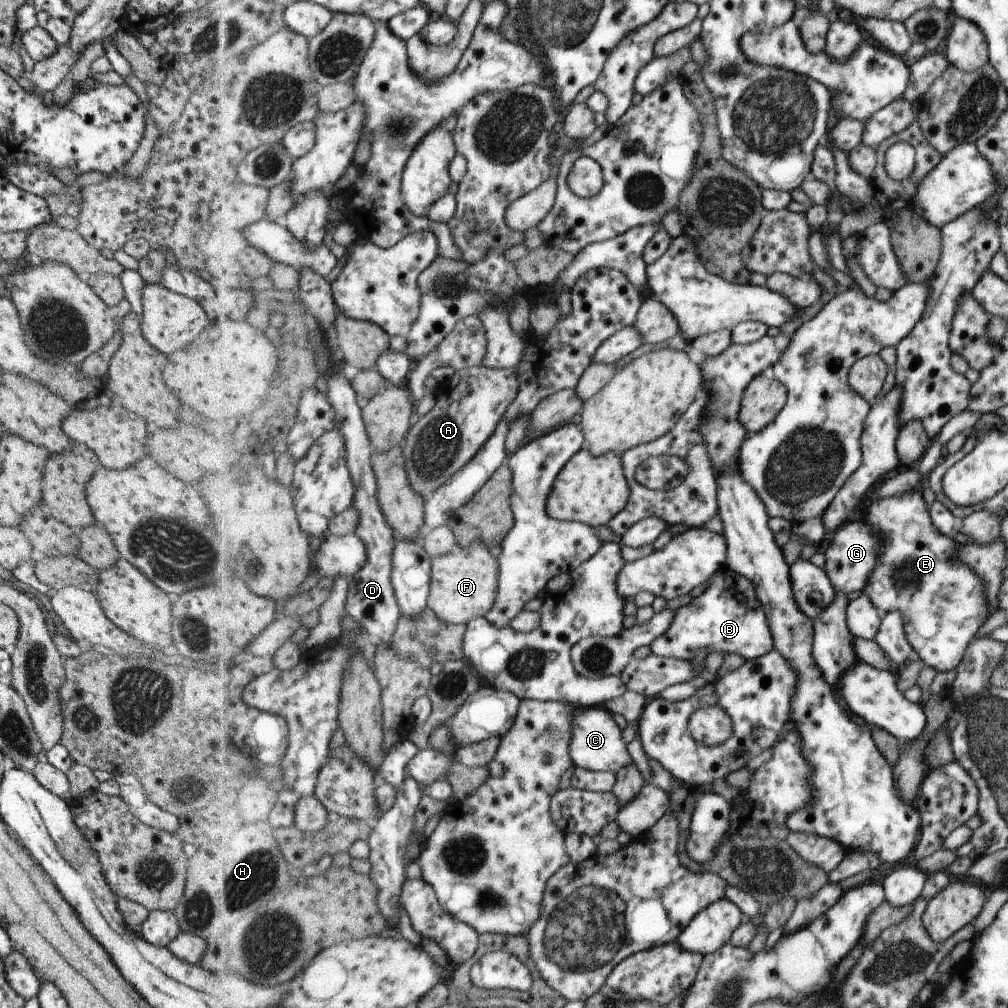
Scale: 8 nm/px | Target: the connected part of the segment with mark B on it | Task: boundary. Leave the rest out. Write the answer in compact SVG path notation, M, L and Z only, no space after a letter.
M728 567L712 577L699 597L676 612L671 627L650 645L655 655L695 660L698 650L708 648L710 652L736 653L747 662L761 659L775 649L772 624L763 602L757 596L756 586Z

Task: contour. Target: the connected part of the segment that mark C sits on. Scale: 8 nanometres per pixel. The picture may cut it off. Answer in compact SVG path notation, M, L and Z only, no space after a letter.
M603 706L581 707L581 712L573 720L573 729L571 757L575 767L582 767L591 772L613 772L617 775L621 768L631 768L635 764L623 740L622 728L617 722L617 717Z

